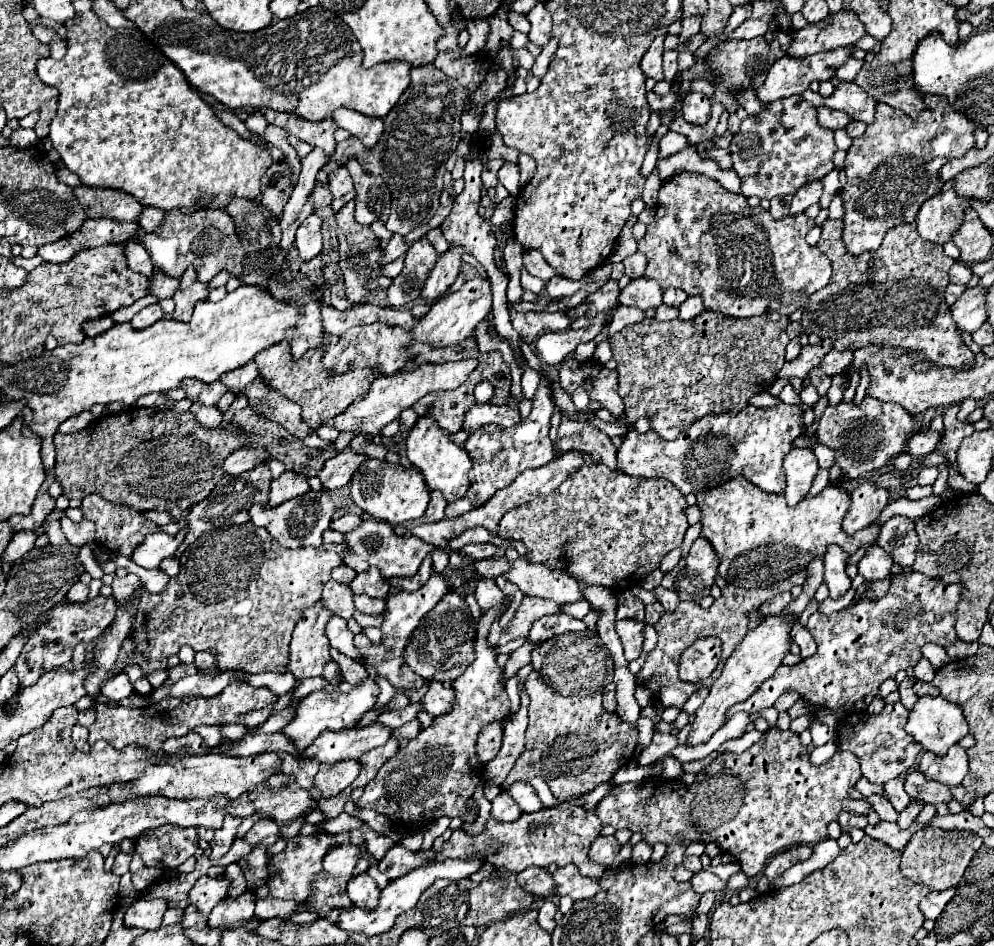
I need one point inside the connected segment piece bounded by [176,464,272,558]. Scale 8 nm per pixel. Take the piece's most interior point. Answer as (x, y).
(229, 503)

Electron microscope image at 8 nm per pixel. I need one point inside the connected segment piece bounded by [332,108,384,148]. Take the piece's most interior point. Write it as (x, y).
(368, 130)

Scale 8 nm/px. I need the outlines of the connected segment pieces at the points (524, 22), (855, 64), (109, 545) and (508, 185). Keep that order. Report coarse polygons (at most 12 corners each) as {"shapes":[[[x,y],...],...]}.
{"shapes":[[[508,12],[514,30],[530,32],[530,22],[524,14]],[[848,58],[838,70],[836,78],[852,82],[862,68],[862,60]],[[100,496],[82,500],[96,542],[132,556],[160,528],[142,512]],[[506,162],[498,180],[512,196],[520,192],[520,168]]]}

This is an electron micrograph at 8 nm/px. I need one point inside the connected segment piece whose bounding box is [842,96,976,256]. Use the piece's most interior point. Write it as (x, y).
(892, 170)

